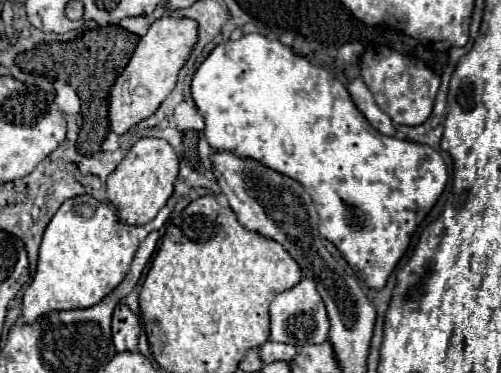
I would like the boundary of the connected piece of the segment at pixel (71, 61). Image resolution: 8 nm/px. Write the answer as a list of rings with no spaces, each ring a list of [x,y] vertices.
[[[106,25],[92,31],[86,31],[82,37],[76,37],[66,43],[40,43],[28,53],[20,53],[16,63],[24,71],[36,71],[40,75],[54,77],[58,81],[66,81],[82,101],[82,127],[78,135],[76,149],[82,155],[96,155],[100,151],[102,141],[108,135],[108,97],[110,87],[116,75],[126,67],[132,51],[136,47],[136,35],[120,29],[120,25]]]

